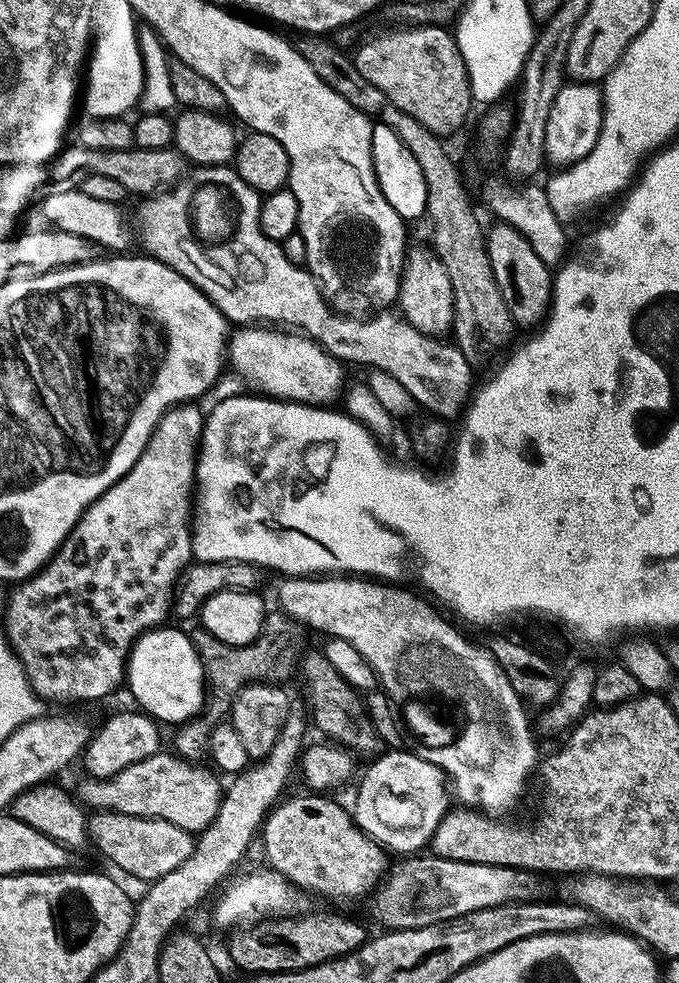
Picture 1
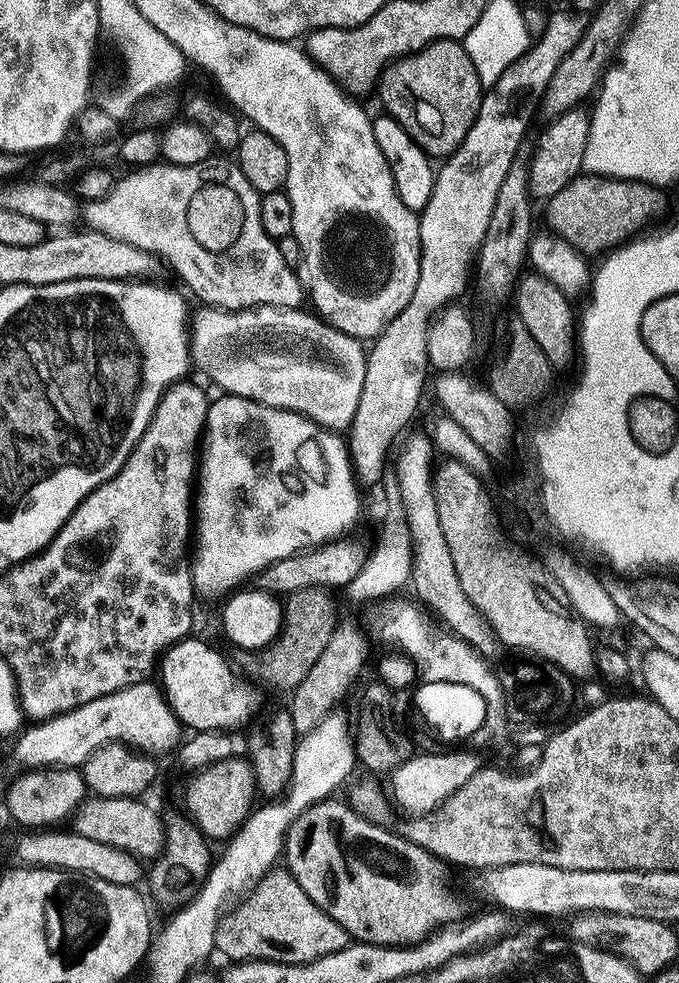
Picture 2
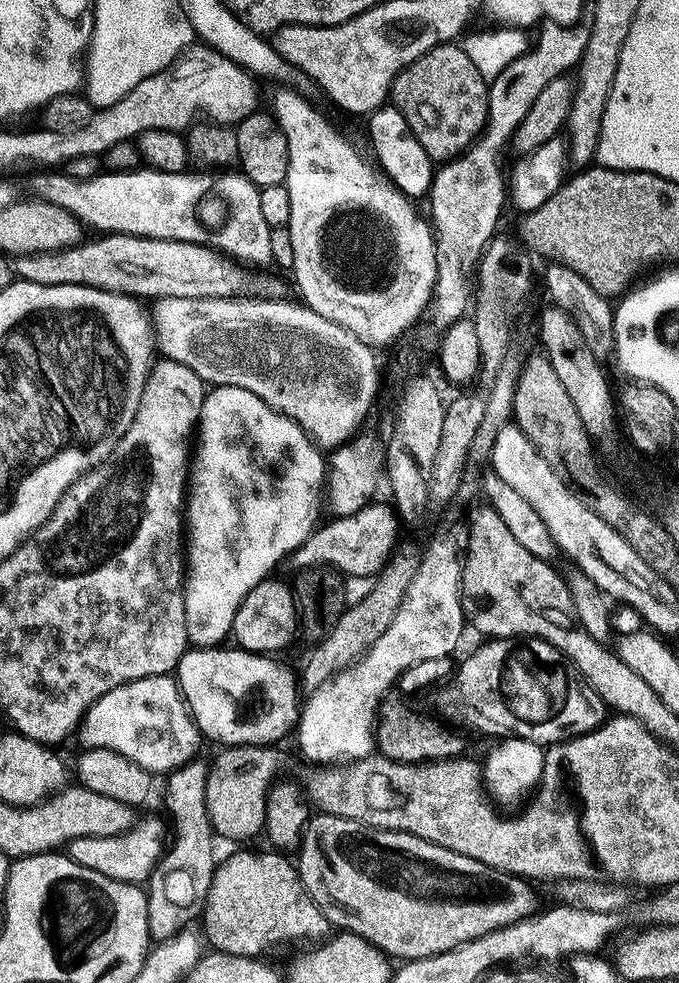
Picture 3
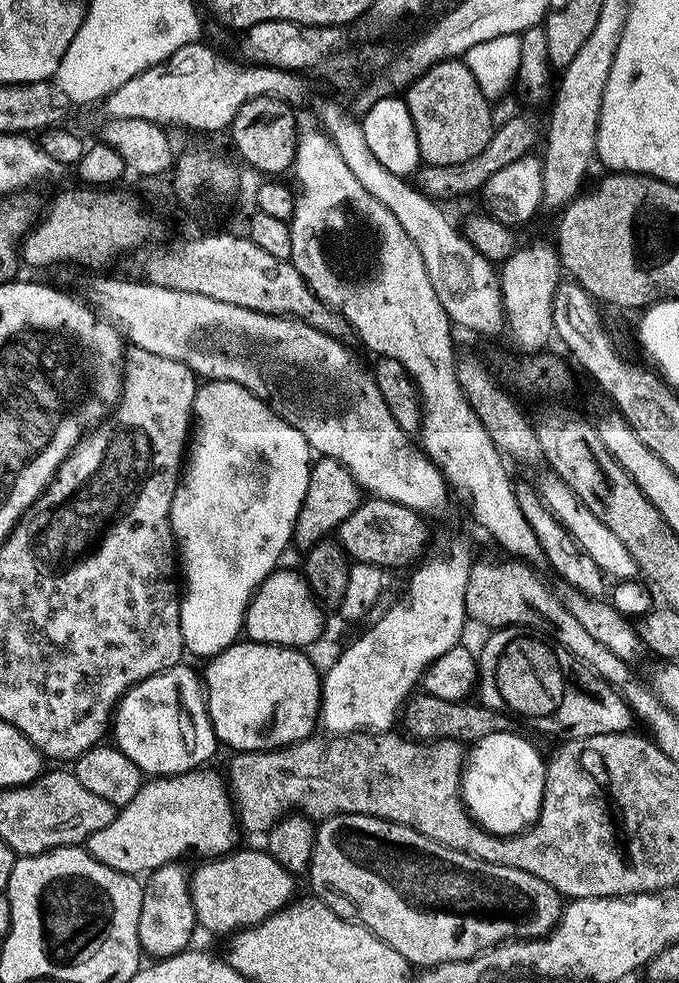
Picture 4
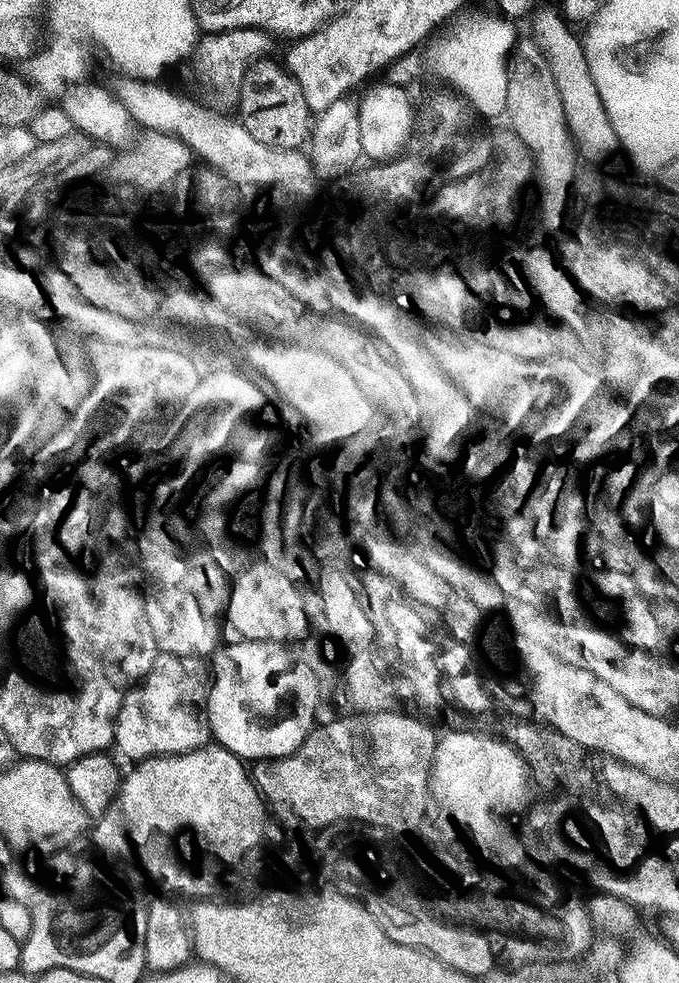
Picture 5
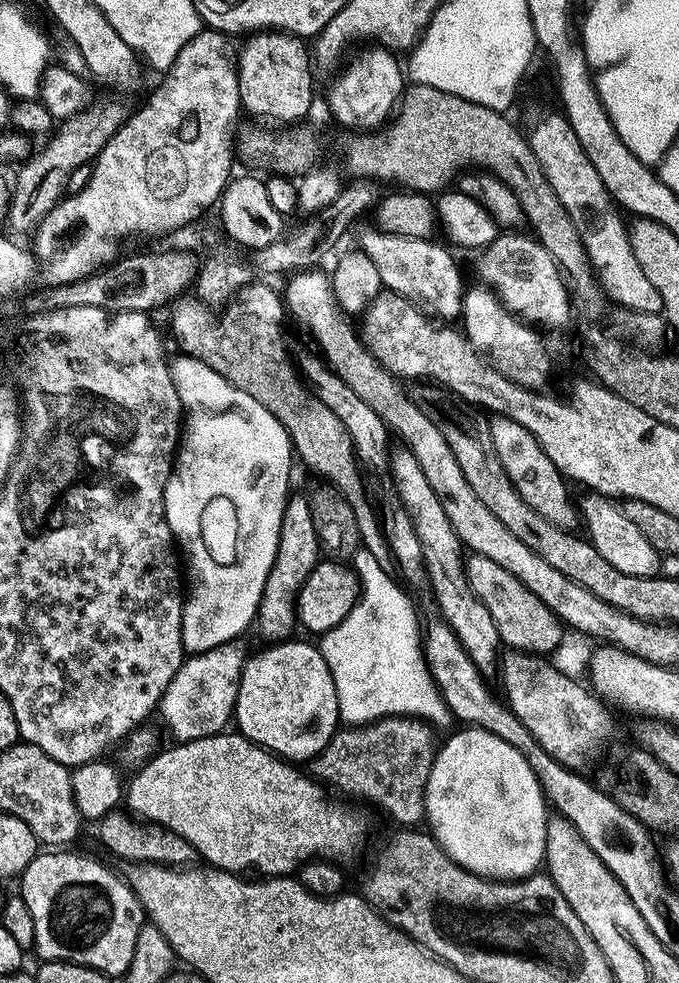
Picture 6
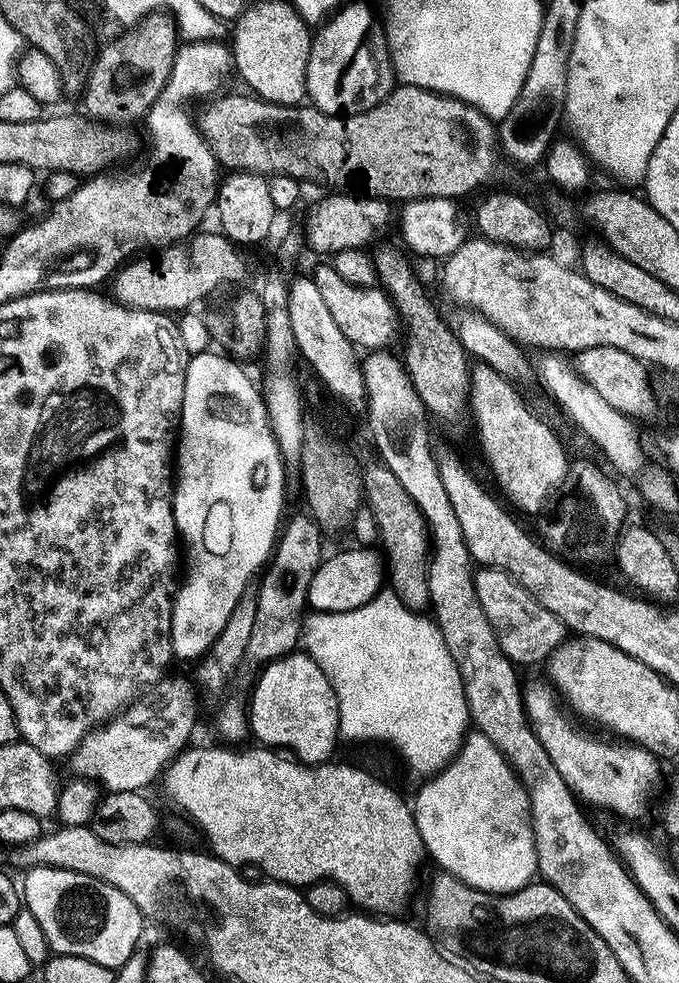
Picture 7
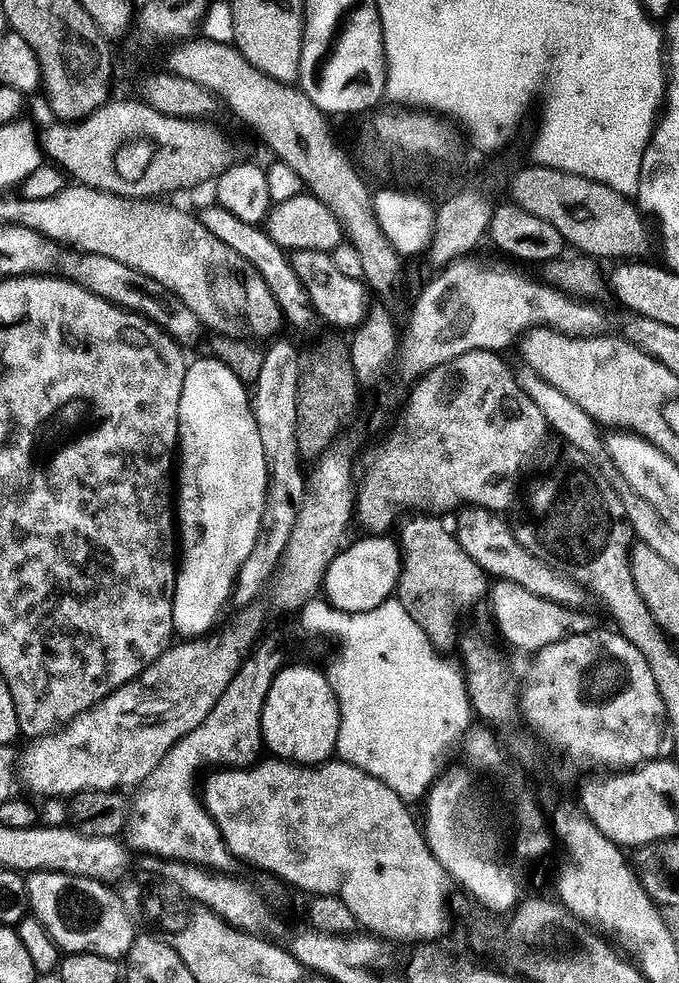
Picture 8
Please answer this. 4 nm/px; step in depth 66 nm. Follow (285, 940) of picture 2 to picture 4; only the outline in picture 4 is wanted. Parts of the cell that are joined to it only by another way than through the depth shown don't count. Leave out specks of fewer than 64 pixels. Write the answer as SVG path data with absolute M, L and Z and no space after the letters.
M233 851L231 854L204 862L197 872L193 871L190 876L192 886L192 897L196 910L196 919L199 927L216 936L231 938L239 933L247 932L250 928L257 928L262 922L266 922L272 916L284 911L289 904L297 899L296 893L297 877L287 872L274 857L267 851L240 852Z

